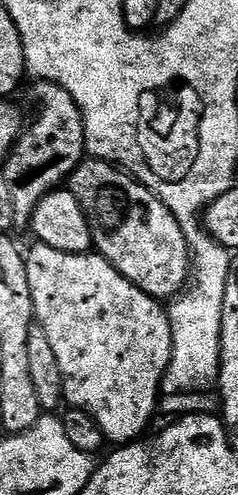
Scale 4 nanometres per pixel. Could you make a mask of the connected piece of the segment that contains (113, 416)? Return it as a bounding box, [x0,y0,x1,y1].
[26,244,172,444]

